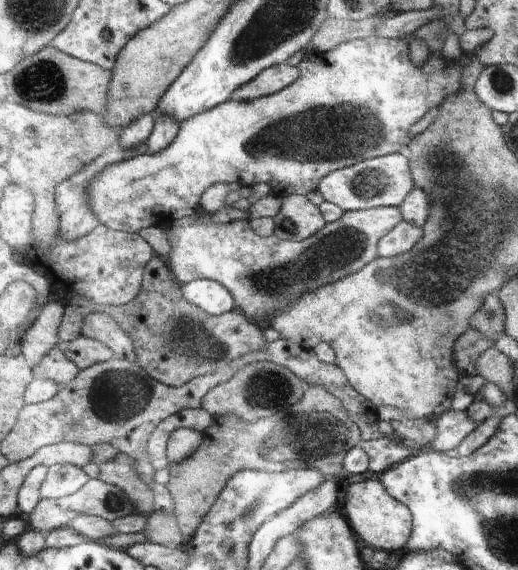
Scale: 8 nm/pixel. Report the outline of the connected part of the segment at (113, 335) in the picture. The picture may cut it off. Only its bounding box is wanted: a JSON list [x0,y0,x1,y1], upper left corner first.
[82,314,137,362]

